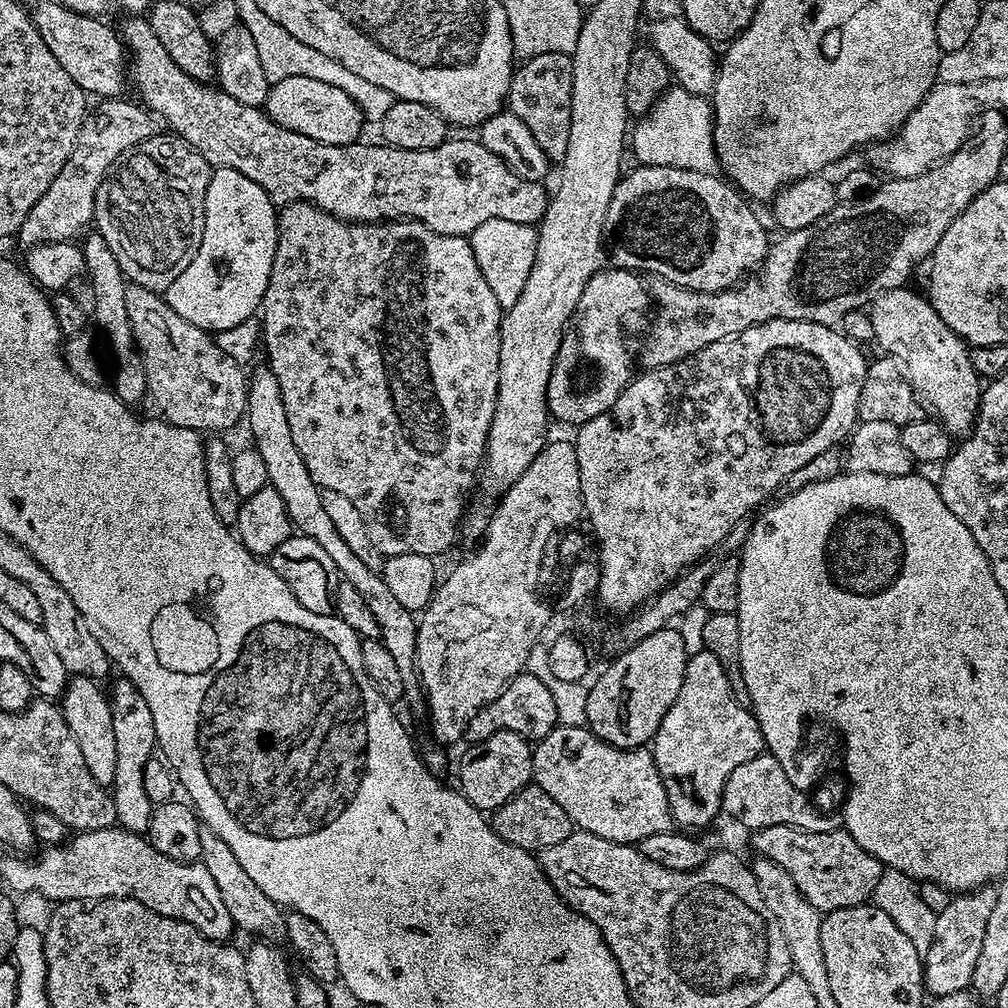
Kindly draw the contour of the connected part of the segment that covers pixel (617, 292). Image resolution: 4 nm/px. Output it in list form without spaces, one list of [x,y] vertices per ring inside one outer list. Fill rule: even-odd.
[[[604,266],[586,282],[572,323],[564,331],[548,383],[549,413],[562,423],[579,426],[603,412],[611,412],[624,389],[632,383],[632,352],[624,337],[624,320],[650,308],[649,289],[647,292],[639,279],[643,280],[627,268]]]

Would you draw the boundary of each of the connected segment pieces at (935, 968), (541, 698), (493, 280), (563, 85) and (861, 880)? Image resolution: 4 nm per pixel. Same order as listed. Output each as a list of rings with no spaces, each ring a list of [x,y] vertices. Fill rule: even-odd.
[[[991,887],[953,895],[950,906],[936,913],[933,944],[924,961],[924,987],[933,997],[963,992],[971,985],[974,966],[982,954],[982,938],[986,938],[986,922],[994,910],[996,893]]]
[[[523,671],[510,681],[502,695],[494,698],[494,702],[490,702],[482,710],[478,710],[474,718],[470,718],[464,731],[464,740],[469,745],[480,744],[499,732],[517,732],[529,742],[545,740],[550,730],[558,727],[557,720],[557,707],[554,706],[554,697],[550,690],[546,688],[545,683],[534,678],[534,675]]]
[[[502,218],[482,222],[482,226],[472,232],[470,239],[474,256],[482,276],[490,282],[490,290],[494,290],[494,298],[498,298],[501,309],[507,310],[518,302],[518,294],[522,294],[522,286],[526,286],[526,278],[530,278],[536,257],[537,235],[537,229],[531,224],[506,222]]]
[[[551,52],[529,56],[521,64],[524,65],[521,68],[519,65],[512,74],[507,111],[526,122],[526,130],[534,134],[534,140],[542,146],[549,161],[563,161],[566,142],[570,142],[570,106],[574,90],[572,57],[567,52]]]
[[[789,824],[782,826],[766,826],[755,833],[752,844],[756,847],[754,850],[756,856],[764,856],[770,862],[776,862],[794,878],[794,886],[802,890],[806,902],[814,906],[822,914],[833,912],[846,906],[858,906],[865,903],[871,897],[878,880],[885,871],[885,867],[878,858],[866,854],[858,842],[849,832],[837,830],[835,832],[803,832],[800,828],[792,828]]]

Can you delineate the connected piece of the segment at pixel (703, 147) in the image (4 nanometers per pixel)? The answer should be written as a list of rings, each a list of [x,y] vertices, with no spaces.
[[[679,86],[669,87],[652,111],[637,124],[640,125],[637,128],[635,125],[630,132],[630,151],[640,164],[674,166],[699,172],[717,171],[714,108],[703,95],[687,92]]]

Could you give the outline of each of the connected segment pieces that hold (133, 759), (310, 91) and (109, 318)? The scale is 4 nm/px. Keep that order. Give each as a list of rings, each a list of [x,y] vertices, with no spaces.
[[[117,679],[117,684],[110,688],[110,703],[114,718],[114,743],[118,749],[118,758],[114,769],[114,782],[110,785],[112,805],[116,811],[116,824],[128,832],[147,833],[154,805],[146,798],[146,789],[142,782],[142,770],[146,770],[146,762],[154,758],[158,745],[154,718],[150,715],[150,705],[146,698],[130,681]]]
[[[295,76],[271,85],[268,100],[262,108],[271,120],[278,122],[278,126],[286,126],[286,130],[306,134],[306,138],[314,138],[327,144],[354,144],[361,139],[360,131],[364,128],[360,106],[357,100],[346,94],[346,90],[338,90],[338,86],[318,82],[318,78]]]
[[[89,231],[83,237],[82,247],[86,280],[94,290],[94,310],[90,316],[94,324],[104,331],[104,336],[112,343],[112,352],[116,355],[116,377],[113,378],[112,384],[110,383],[111,391],[115,392],[123,404],[136,406],[140,399],[148,396],[148,383],[140,361],[140,353],[137,352],[132,338],[130,314],[126,310],[126,290],[130,286],[129,281],[122,266],[118,266],[118,258],[114,258],[114,250],[108,248],[99,232]]]

